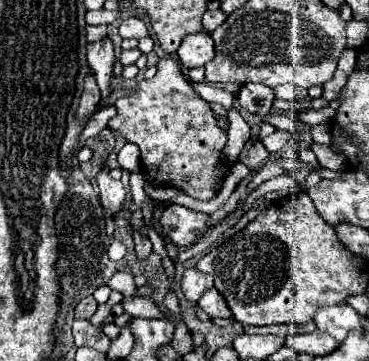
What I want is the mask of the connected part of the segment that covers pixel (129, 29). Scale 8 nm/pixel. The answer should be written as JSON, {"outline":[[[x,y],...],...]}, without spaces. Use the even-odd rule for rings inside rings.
{"outline":[[[127,18],[119,26],[119,34],[121,34],[121,38],[137,38],[139,40],[139,38],[147,36],[149,32],[147,32],[147,24],[141,18]]]}

